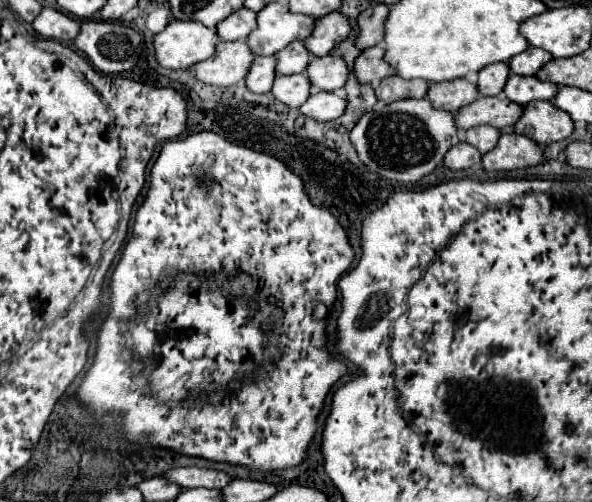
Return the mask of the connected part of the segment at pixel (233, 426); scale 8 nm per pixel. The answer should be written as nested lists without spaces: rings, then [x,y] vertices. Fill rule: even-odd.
[[[198,132],[198,134],[192,134],[192,136],[188,136],[188,138],[182,138],[182,140],[170,140],[170,142],[166,142],[164,146],[162,146],[162,150],[160,150],[160,156],[158,156],[158,160],[156,160],[156,164],[152,166],[152,180],[150,180],[150,190],[148,190],[148,196],[146,196],[146,200],[142,202],[142,206],[138,208],[138,212],[136,212],[136,224],[134,224],[134,234],[132,234],[132,238],[128,240],[128,244],[126,244],[126,248],[124,248],[124,252],[122,252],[122,258],[120,258],[120,262],[118,262],[116,266],[116,270],[114,270],[114,274],[112,274],[112,284],[109,286],[110,290],[110,306],[112,308],[111,313],[104,320],[102,327],[99,328],[97,333],[97,350],[94,363],[92,364],[92,369],[87,371],[86,376],[84,376],[84,380],[82,380],[82,384],[78,386],[78,400],[89,410],[90,414],[94,416],[94,422],[98,420],[98,416],[100,414],[104,414],[102,410],[106,410],[108,414],[112,414],[114,416],[114,422],[116,424],[120,424],[122,426],[122,432],[124,432],[124,438],[128,438],[130,442],[138,442],[138,444],[152,444],[152,446],[162,446],[162,448],[170,448],[170,450],[174,450],[174,452],[178,452],[178,454],[188,454],[188,456],[202,456],[202,458],[206,458],[206,460],[214,460],[214,462],[232,462],[232,464],[242,464],[242,466],[248,466],[248,468],[256,468],[256,470],[282,470],[282,468],[292,468],[292,466],[298,466],[304,458],[306,458],[306,448],[308,448],[308,444],[310,444],[310,440],[312,440],[312,436],[314,436],[314,432],[316,432],[316,416],[318,416],[318,412],[322,410],[322,404],[324,404],[324,398],[326,398],[326,394],[328,394],[328,390],[336,384],[336,380],[342,376],[342,374],[346,374],[346,366],[342,364],[342,362],[338,362],[338,360],[334,360],[328,352],[326,352],[326,348],[324,348],[324,342],[326,342],[326,336],[324,336],[324,316],[326,316],[326,312],[328,312],[328,308],[332,308],[332,304],[334,304],[334,300],[336,300],[336,282],[338,282],[338,278],[350,268],[350,264],[352,264],[352,258],[354,258],[354,250],[350,248],[350,244],[348,244],[348,238],[346,238],[346,232],[344,232],[344,228],[338,224],[338,220],[330,214],[330,210],[326,210],[326,208],[316,208],[312,202],[310,202],[310,198],[308,198],[308,194],[304,192],[304,186],[302,186],[302,180],[296,176],[296,174],[292,174],[280,160],[276,160],[274,156],[268,156],[268,154],[262,154],[262,152],[254,152],[254,150],[250,150],[250,148],[244,148],[244,146],[236,146],[236,144],[232,144],[232,142],[228,142],[226,138],[222,138],[222,136],[218,136],[218,134],[214,134],[214,132]],[[176,274],[190,274],[188,278],[184,278],[184,280],[178,280],[178,282],[172,282],[172,276],[176,276]],[[238,274],[246,274],[248,278],[250,278],[250,282],[246,284],[246,292],[248,294],[254,294],[252,296],[252,300],[254,300],[254,304],[250,306],[246,300],[240,300],[240,298],[232,298],[234,294],[236,294],[236,290],[230,290],[230,286],[226,286],[224,282],[228,282],[228,280],[236,280],[238,278]],[[158,294],[164,294],[164,296],[160,296],[158,300],[152,300],[150,302],[150,316],[148,318],[144,318],[144,316],[138,316],[136,320],[132,320],[132,316],[136,316],[140,310],[144,310],[144,306],[146,306],[146,301],[149,299],[155,299]],[[258,298],[270,298],[270,302],[280,310],[280,314],[272,320],[272,322],[268,322],[268,320],[264,320],[264,316],[258,312],[258,306],[256,306],[256,300]],[[132,321],[130,324],[130,332],[126,331],[126,323]],[[132,336],[132,350],[134,350],[134,354],[138,354],[138,356],[142,356],[142,358],[134,357],[130,352],[124,350],[124,344],[129,343],[128,339]],[[148,356],[152,356],[154,360],[156,360],[156,368],[154,368],[154,372],[149,368]],[[152,374],[152,384],[150,384],[150,388],[152,388],[152,392],[156,394],[156,398],[160,400],[160,402],[164,402],[164,404],[160,404],[158,400],[154,400],[153,397],[150,397],[149,394],[149,383]]]

